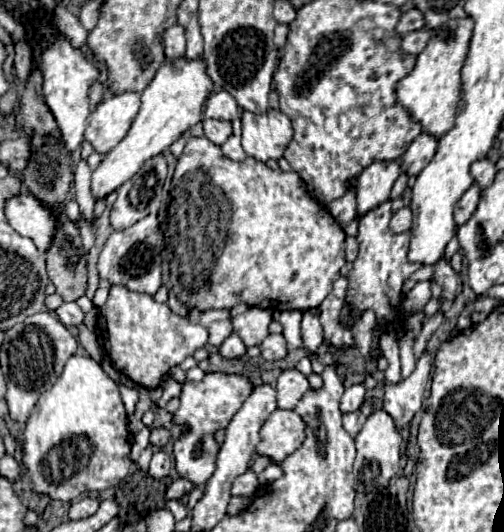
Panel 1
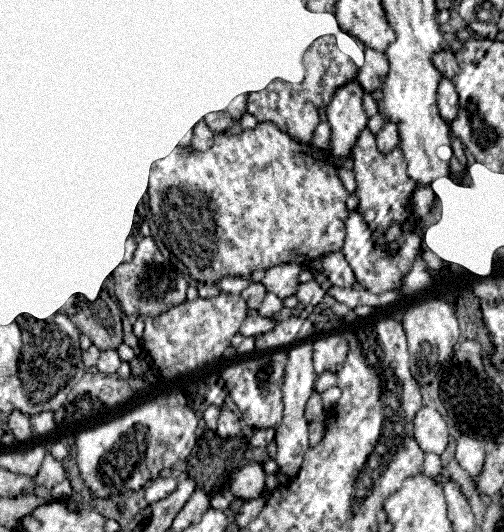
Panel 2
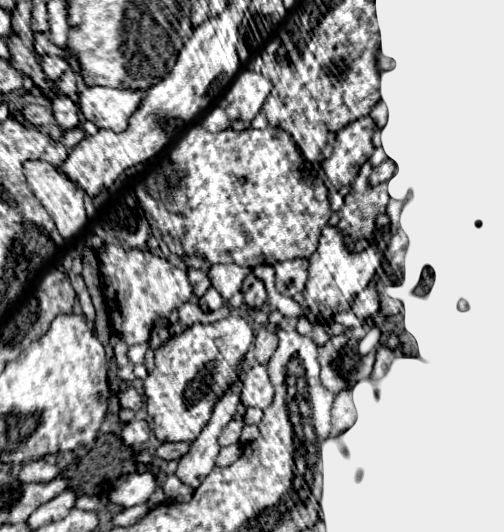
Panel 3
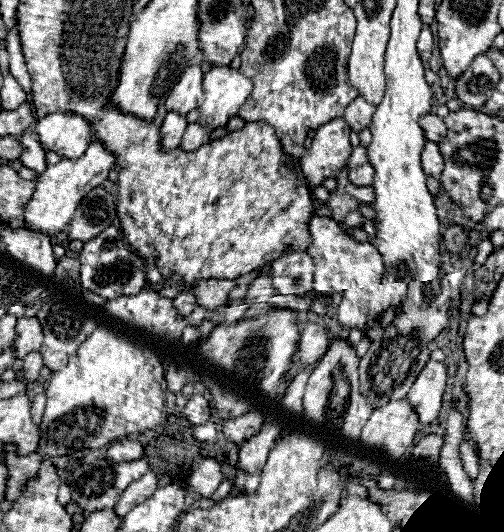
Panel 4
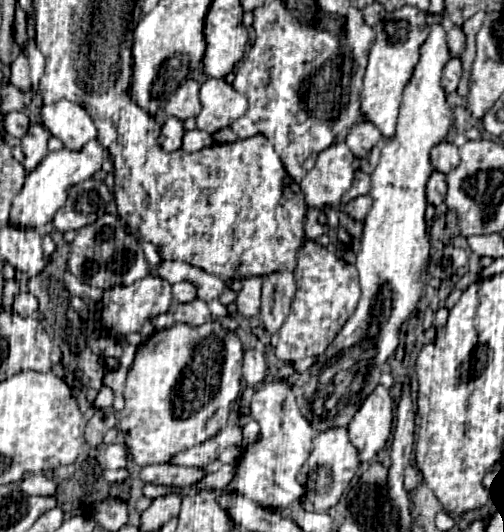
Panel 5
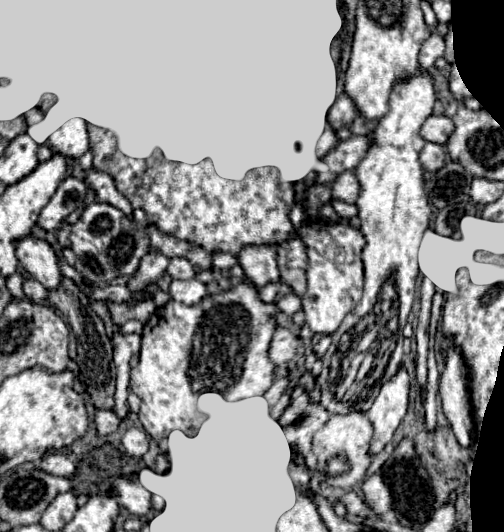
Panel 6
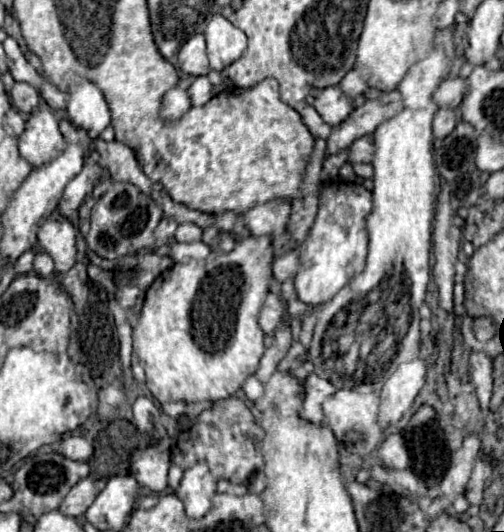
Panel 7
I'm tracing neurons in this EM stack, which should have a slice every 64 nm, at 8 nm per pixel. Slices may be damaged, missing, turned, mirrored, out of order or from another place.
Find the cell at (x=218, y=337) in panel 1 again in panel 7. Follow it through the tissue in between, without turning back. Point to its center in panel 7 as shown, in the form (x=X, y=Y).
(x=186, y=232)

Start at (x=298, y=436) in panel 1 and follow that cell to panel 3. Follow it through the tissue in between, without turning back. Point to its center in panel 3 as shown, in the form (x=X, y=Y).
(x=257, y=391)

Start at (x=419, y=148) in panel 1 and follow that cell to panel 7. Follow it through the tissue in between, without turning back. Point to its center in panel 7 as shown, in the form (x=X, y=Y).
(x=352, y=87)

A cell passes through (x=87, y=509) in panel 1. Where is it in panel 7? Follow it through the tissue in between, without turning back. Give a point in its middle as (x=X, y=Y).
(x=75, y=448)

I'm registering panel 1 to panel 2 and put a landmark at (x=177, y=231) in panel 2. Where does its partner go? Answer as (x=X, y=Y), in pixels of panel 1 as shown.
(x=181, y=220)

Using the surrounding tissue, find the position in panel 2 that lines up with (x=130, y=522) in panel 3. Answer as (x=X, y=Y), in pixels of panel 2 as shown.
(x=253, y=516)

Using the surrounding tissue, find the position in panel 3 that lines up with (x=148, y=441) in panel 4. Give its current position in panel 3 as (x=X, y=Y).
(x=65, y=462)

